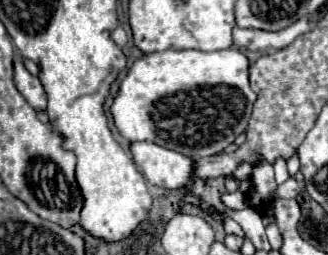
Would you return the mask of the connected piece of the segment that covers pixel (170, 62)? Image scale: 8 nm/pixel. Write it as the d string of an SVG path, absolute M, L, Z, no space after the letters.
M167 49L135 59L119 85L119 93L111 105L111 115L117 131L129 141L151 141L165 149L199 159L225 151L235 137L247 129L255 99L257 95L249 87L249 61L239 49L221 49L211 53L195 49Z

